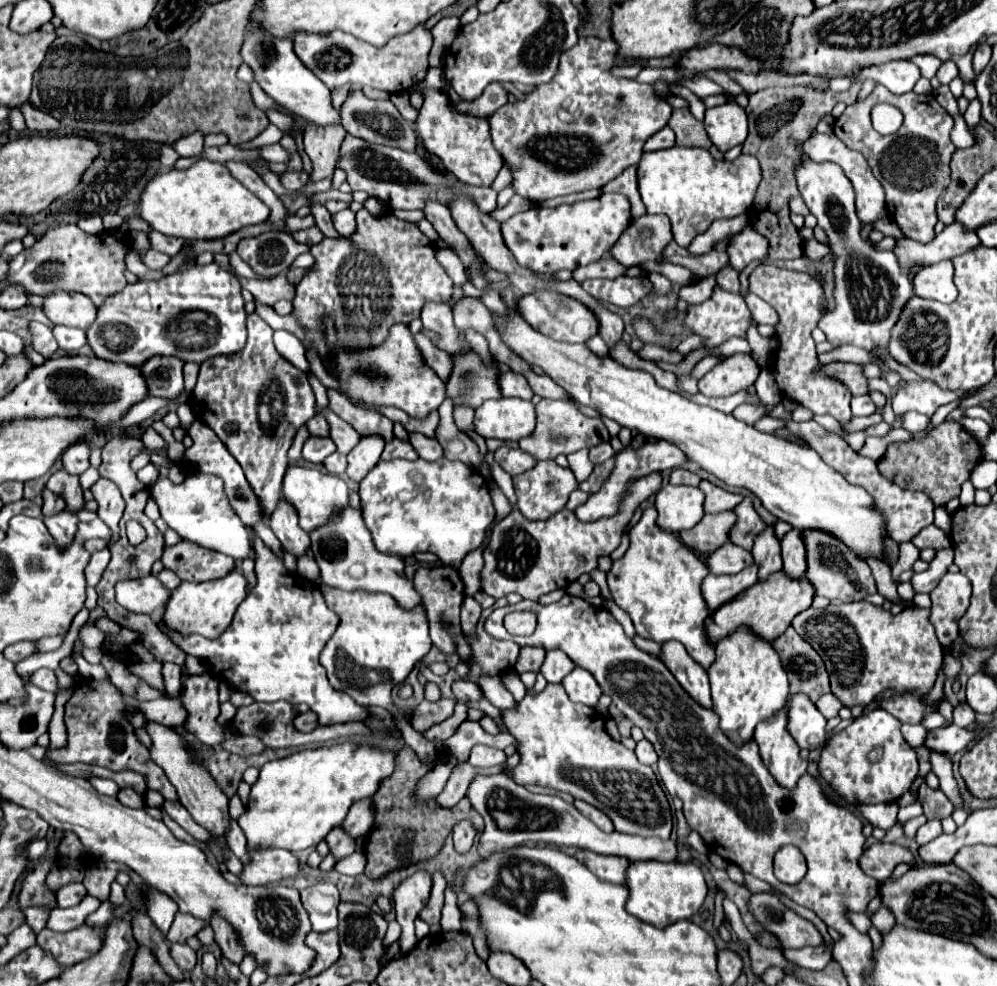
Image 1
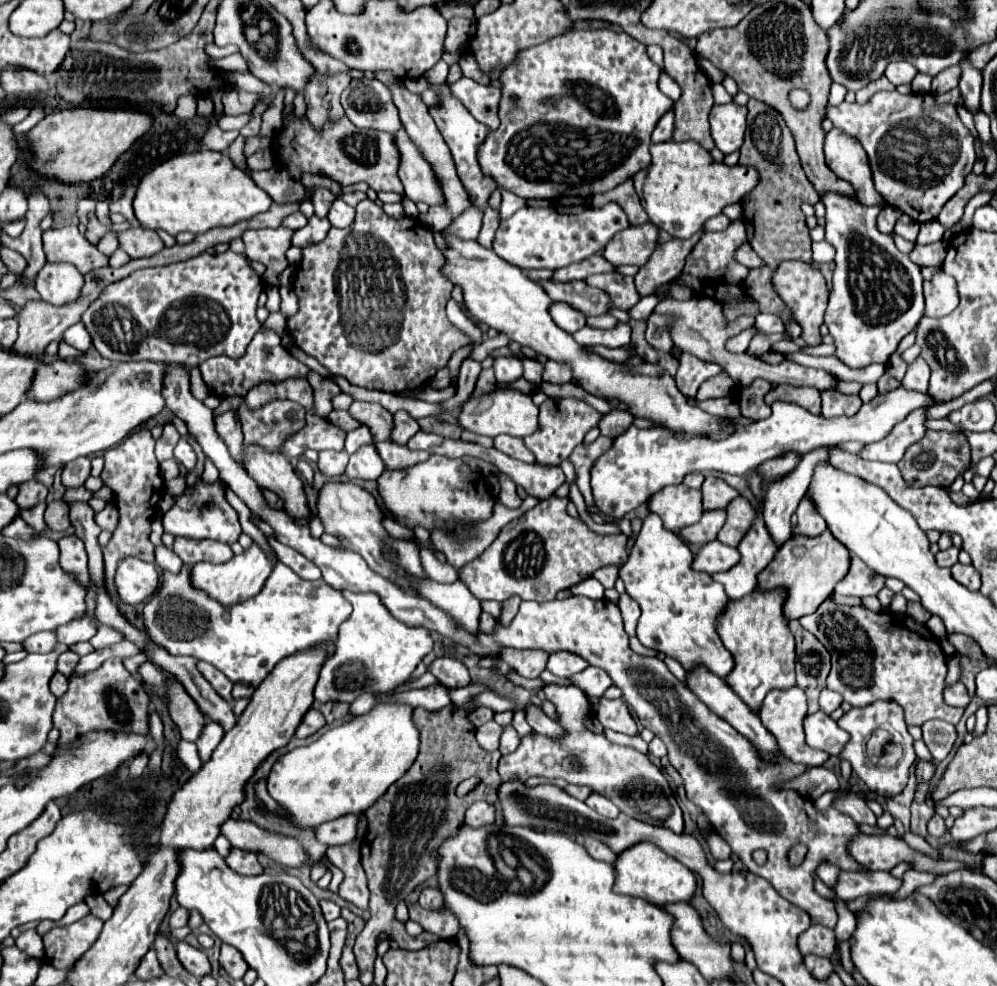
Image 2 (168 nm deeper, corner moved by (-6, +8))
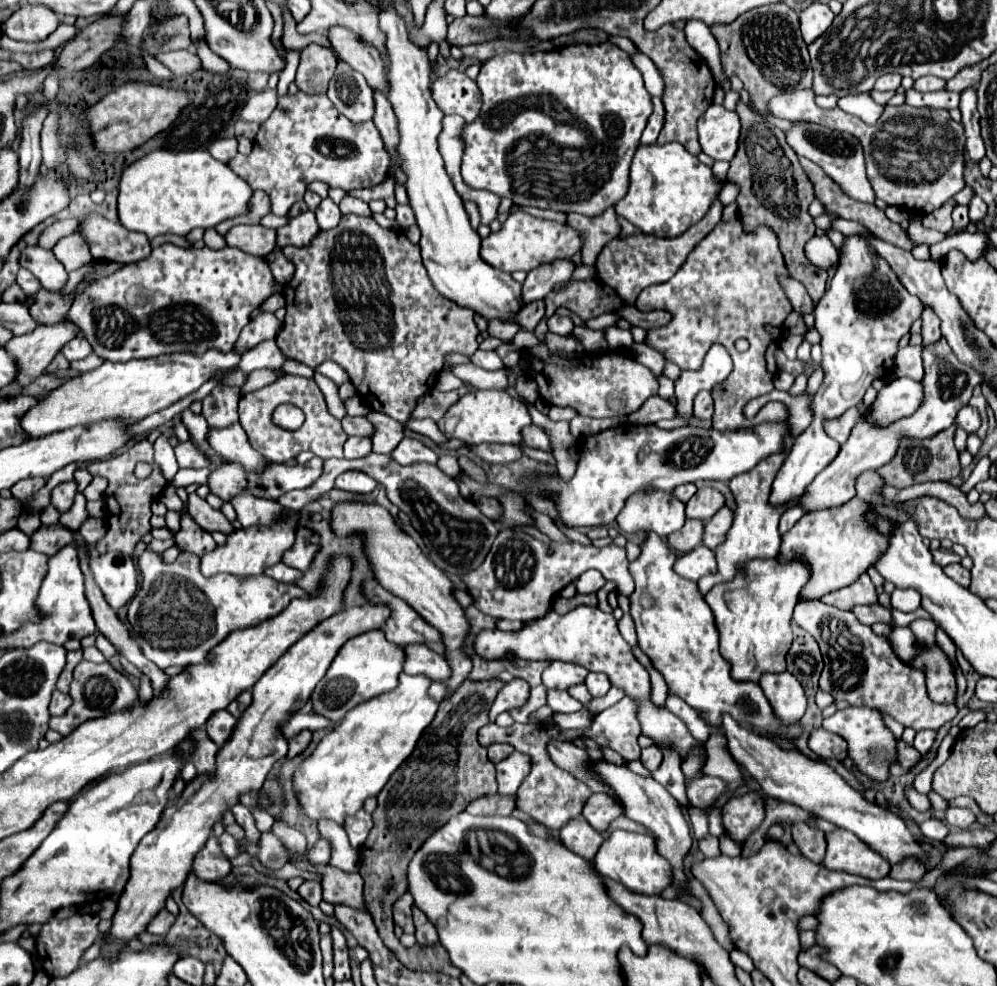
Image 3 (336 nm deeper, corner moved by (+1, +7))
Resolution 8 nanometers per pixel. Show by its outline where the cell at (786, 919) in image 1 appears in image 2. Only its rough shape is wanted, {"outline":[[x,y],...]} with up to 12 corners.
{"outline":[[812,925],[798,939],[800,953],[830,959],[836,949],[834,931]]}

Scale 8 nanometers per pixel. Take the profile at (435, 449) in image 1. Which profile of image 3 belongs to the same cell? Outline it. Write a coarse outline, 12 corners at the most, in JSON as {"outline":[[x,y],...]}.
{"outline":[[415,438],[391,452],[399,464],[437,464],[437,454]]}

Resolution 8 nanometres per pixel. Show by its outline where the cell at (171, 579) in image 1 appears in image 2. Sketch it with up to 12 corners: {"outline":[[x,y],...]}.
{"outline":[[158,545],[156,565],[160,569],[180,571],[182,561],[172,549]]}

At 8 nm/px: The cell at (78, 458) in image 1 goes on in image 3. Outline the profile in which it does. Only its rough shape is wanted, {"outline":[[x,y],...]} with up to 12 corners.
{"outline":[[61,482],[51,492],[59,512],[73,504],[77,482]]}

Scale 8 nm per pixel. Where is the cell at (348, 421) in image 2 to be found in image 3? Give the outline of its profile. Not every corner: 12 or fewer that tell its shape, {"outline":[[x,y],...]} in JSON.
{"outline":[[345,416],[341,420],[347,436],[371,436],[367,418]]}

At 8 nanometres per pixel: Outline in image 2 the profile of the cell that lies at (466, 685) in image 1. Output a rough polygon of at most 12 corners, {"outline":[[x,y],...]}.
{"outline":[[438,657],[428,671],[446,687],[466,687],[470,673],[452,657]]}

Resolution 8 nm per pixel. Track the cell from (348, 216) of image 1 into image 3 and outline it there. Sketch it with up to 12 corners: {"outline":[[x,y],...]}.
{"outline":[[329,198],[315,210],[321,230],[331,230],[341,218],[339,206]]}

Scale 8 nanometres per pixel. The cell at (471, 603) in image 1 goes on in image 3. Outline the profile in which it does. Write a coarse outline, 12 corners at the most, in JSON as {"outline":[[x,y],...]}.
{"outline":[[523,678],[505,682],[493,702],[489,720],[523,706],[529,684]]}

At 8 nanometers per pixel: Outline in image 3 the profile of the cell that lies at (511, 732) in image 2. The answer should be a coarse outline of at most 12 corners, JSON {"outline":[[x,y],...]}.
{"outline":[[491,744],[487,748],[491,762],[499,762],[513,752],[511,744]]}

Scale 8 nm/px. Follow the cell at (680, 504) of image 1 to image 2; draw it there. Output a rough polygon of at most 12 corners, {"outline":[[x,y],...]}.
{"outline":[[668,485],[646,501],[668,531],[702,517],[702,493]]}

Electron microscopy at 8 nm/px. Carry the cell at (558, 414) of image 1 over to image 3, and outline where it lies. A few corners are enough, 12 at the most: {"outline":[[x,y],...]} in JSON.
{"outline":[[537,424],[523,428],[523,444],[553,454],[549,434]]}

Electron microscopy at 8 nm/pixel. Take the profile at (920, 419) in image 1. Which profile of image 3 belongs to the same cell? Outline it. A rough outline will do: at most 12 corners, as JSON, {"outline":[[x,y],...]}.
{"outline":[[963,406],[955,424],[969,434],[981,426],[979,410]]}

